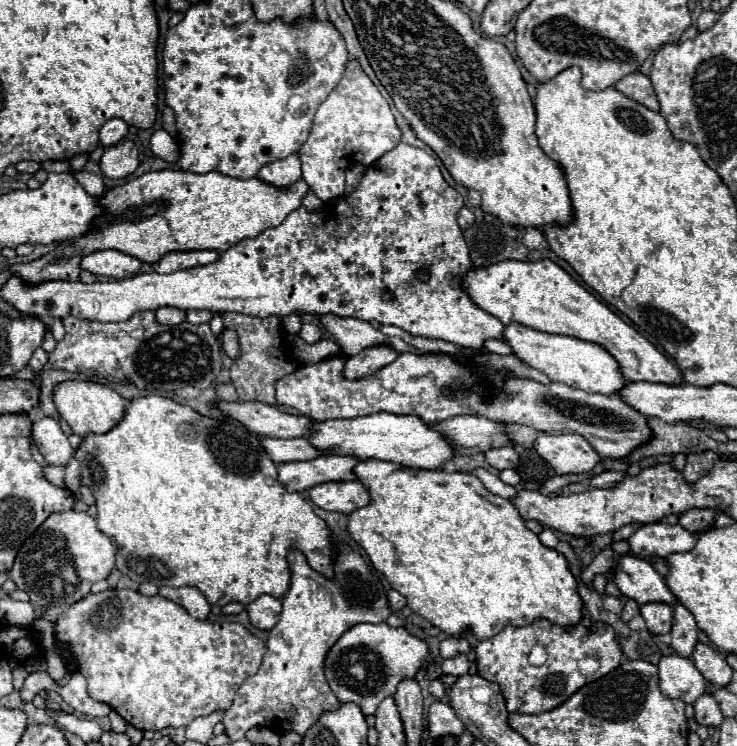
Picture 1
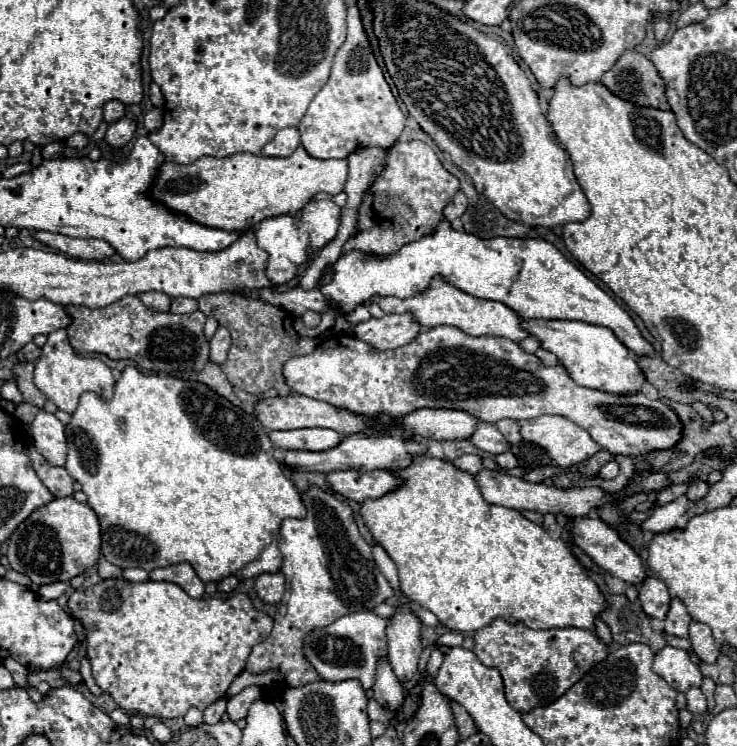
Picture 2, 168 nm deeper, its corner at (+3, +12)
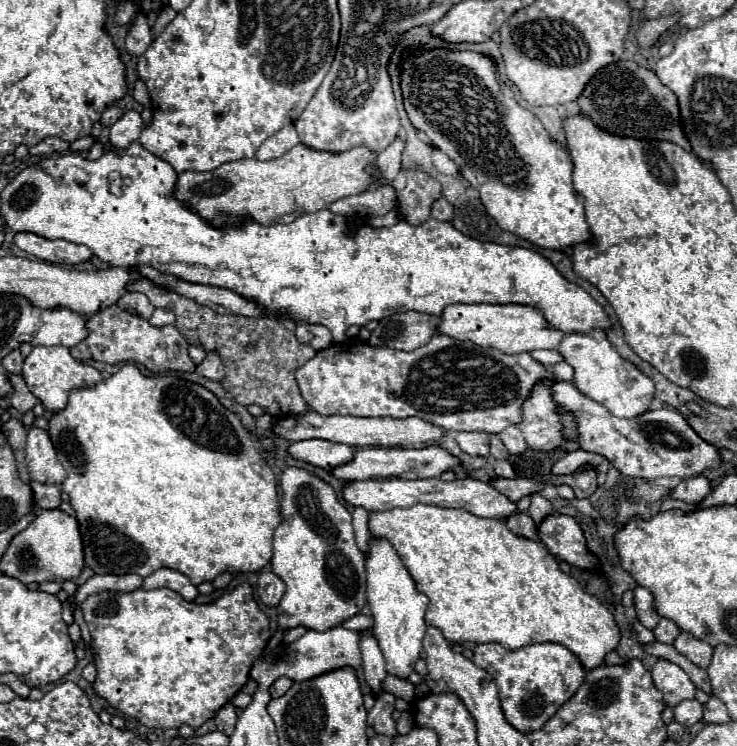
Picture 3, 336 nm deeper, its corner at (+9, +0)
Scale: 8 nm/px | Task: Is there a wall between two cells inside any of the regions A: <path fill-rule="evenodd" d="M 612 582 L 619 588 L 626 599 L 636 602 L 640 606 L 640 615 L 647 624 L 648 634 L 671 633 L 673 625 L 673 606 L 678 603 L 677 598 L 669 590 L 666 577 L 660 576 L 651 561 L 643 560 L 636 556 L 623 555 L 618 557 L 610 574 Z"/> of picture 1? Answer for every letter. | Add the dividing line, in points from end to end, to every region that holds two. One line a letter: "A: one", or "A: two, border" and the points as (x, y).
A: two, border (640, 606), (643, 603), (652, 601), (663, 601), (672, 606)

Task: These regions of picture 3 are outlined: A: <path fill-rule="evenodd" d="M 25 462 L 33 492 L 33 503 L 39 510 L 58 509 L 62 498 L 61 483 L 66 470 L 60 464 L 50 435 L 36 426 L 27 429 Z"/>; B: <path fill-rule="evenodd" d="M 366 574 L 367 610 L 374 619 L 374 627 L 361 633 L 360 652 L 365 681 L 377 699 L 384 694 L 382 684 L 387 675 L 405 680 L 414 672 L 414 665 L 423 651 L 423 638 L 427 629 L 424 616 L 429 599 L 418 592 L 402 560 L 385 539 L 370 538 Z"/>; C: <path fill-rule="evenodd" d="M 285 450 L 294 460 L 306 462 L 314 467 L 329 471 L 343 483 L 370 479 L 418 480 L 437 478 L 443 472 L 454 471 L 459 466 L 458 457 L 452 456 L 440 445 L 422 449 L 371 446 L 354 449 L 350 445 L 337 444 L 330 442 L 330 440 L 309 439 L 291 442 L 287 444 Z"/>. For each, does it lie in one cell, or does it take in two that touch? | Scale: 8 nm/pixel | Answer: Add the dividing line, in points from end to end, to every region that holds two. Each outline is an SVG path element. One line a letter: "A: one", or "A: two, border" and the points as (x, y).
A: two, border (31, 481), (37, 480), (60, 485)
B: two, border (371, 630), (371, 634), (376, 640), (383, 656), (385, 672), (387, 674)
C: two, border (355, 449), (352, 458), (348, 462), (341, 463), (330, 471)

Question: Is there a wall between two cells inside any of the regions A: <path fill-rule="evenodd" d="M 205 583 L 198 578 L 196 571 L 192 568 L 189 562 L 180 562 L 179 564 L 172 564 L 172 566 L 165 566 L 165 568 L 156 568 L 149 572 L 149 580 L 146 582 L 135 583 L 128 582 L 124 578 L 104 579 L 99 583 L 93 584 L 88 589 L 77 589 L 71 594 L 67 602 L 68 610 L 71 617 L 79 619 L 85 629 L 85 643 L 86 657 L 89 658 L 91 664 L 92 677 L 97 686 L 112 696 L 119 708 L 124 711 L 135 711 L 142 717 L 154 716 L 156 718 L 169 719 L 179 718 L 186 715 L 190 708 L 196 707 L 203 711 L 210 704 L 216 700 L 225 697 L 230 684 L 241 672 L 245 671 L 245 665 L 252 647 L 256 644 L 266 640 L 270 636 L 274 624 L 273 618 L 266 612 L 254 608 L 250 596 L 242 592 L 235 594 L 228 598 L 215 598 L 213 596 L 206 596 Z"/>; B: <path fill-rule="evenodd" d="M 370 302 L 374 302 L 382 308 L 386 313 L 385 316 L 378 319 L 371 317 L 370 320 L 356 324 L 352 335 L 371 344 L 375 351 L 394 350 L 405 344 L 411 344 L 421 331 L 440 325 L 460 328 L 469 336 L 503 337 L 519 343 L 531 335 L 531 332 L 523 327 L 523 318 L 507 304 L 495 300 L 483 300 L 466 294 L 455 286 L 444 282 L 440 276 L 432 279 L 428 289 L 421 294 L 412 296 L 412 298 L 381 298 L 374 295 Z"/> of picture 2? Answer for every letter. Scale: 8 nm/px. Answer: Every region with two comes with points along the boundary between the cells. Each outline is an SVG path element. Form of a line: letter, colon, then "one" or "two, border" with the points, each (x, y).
A: two, border (149, 580), (173, 581), (192, 597), (199, 598), (205, 596)
B: two, border (386, 313), (409, 311), (424, 329)

